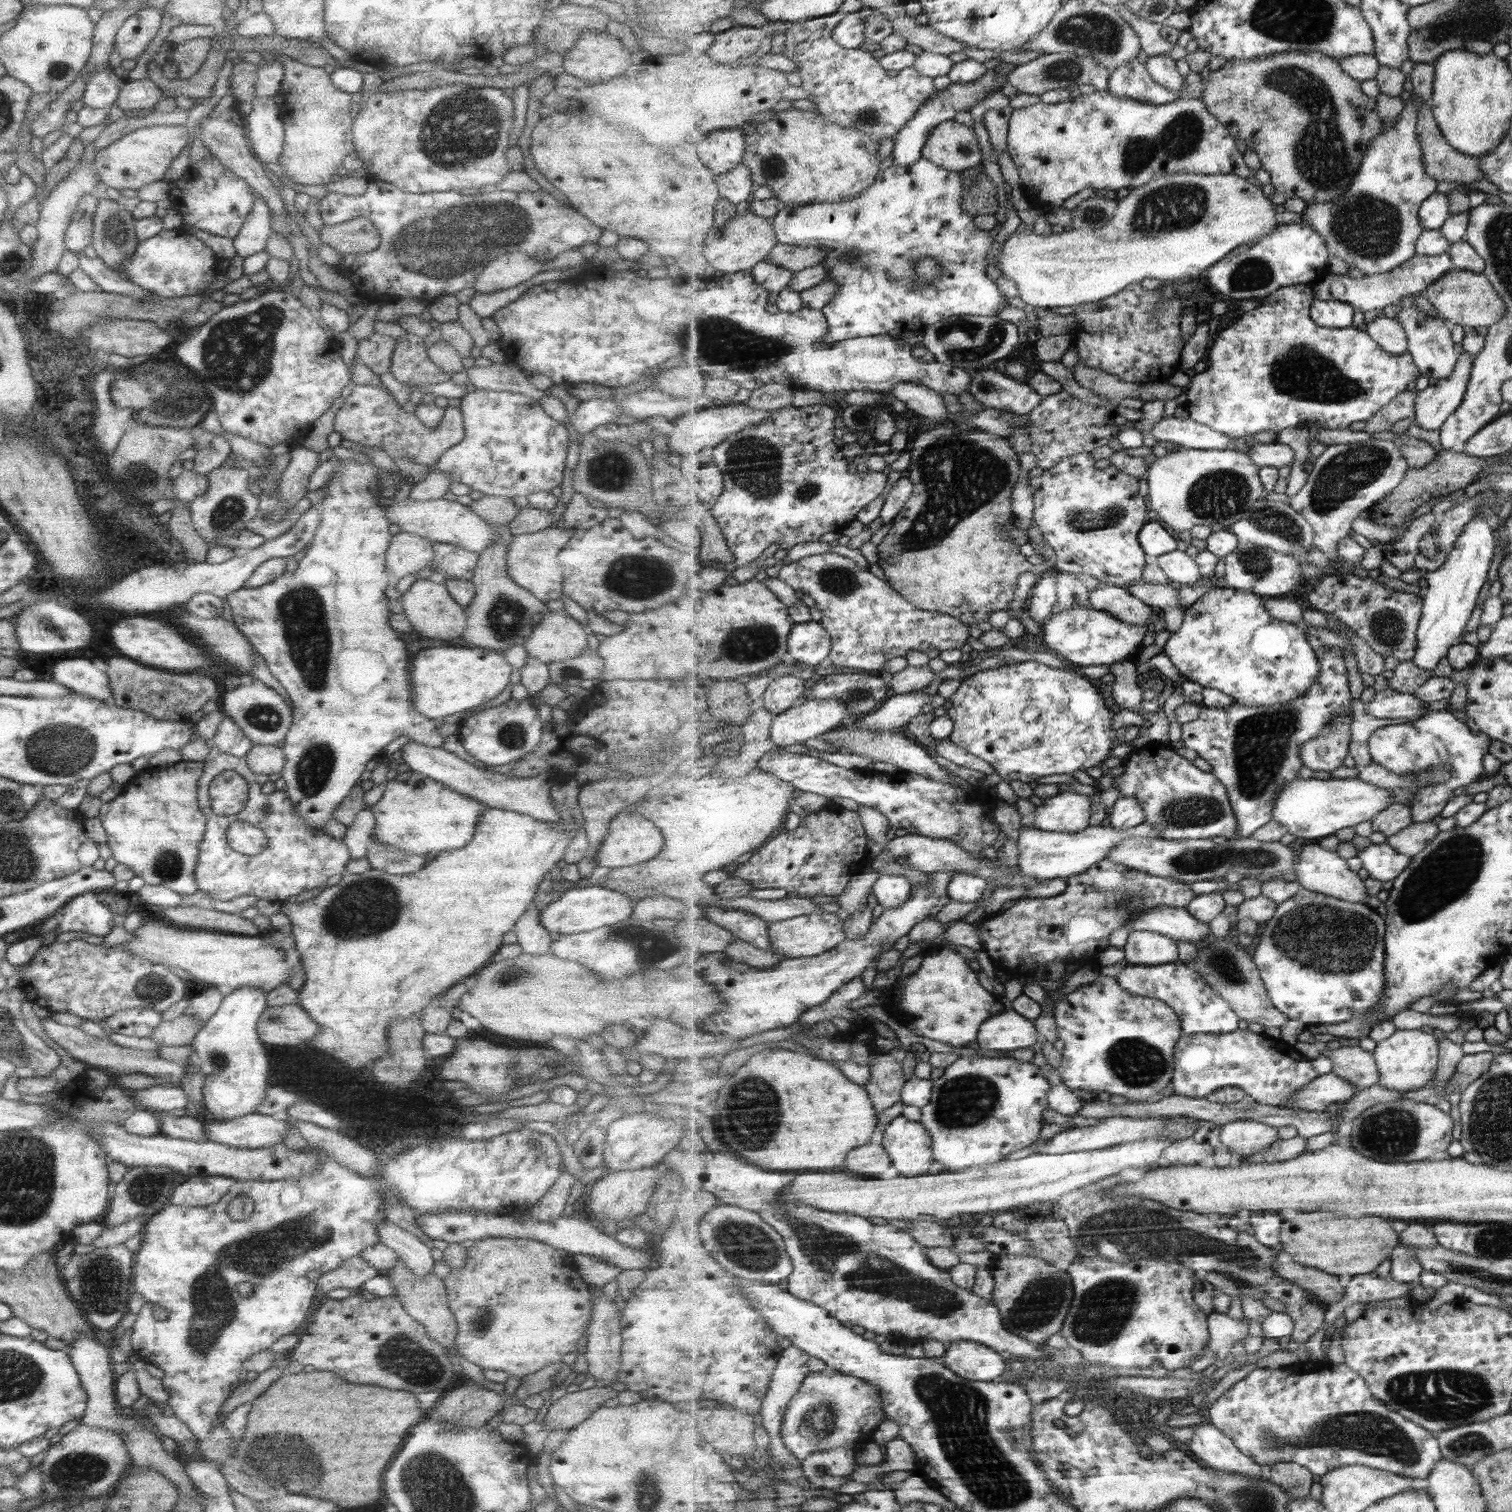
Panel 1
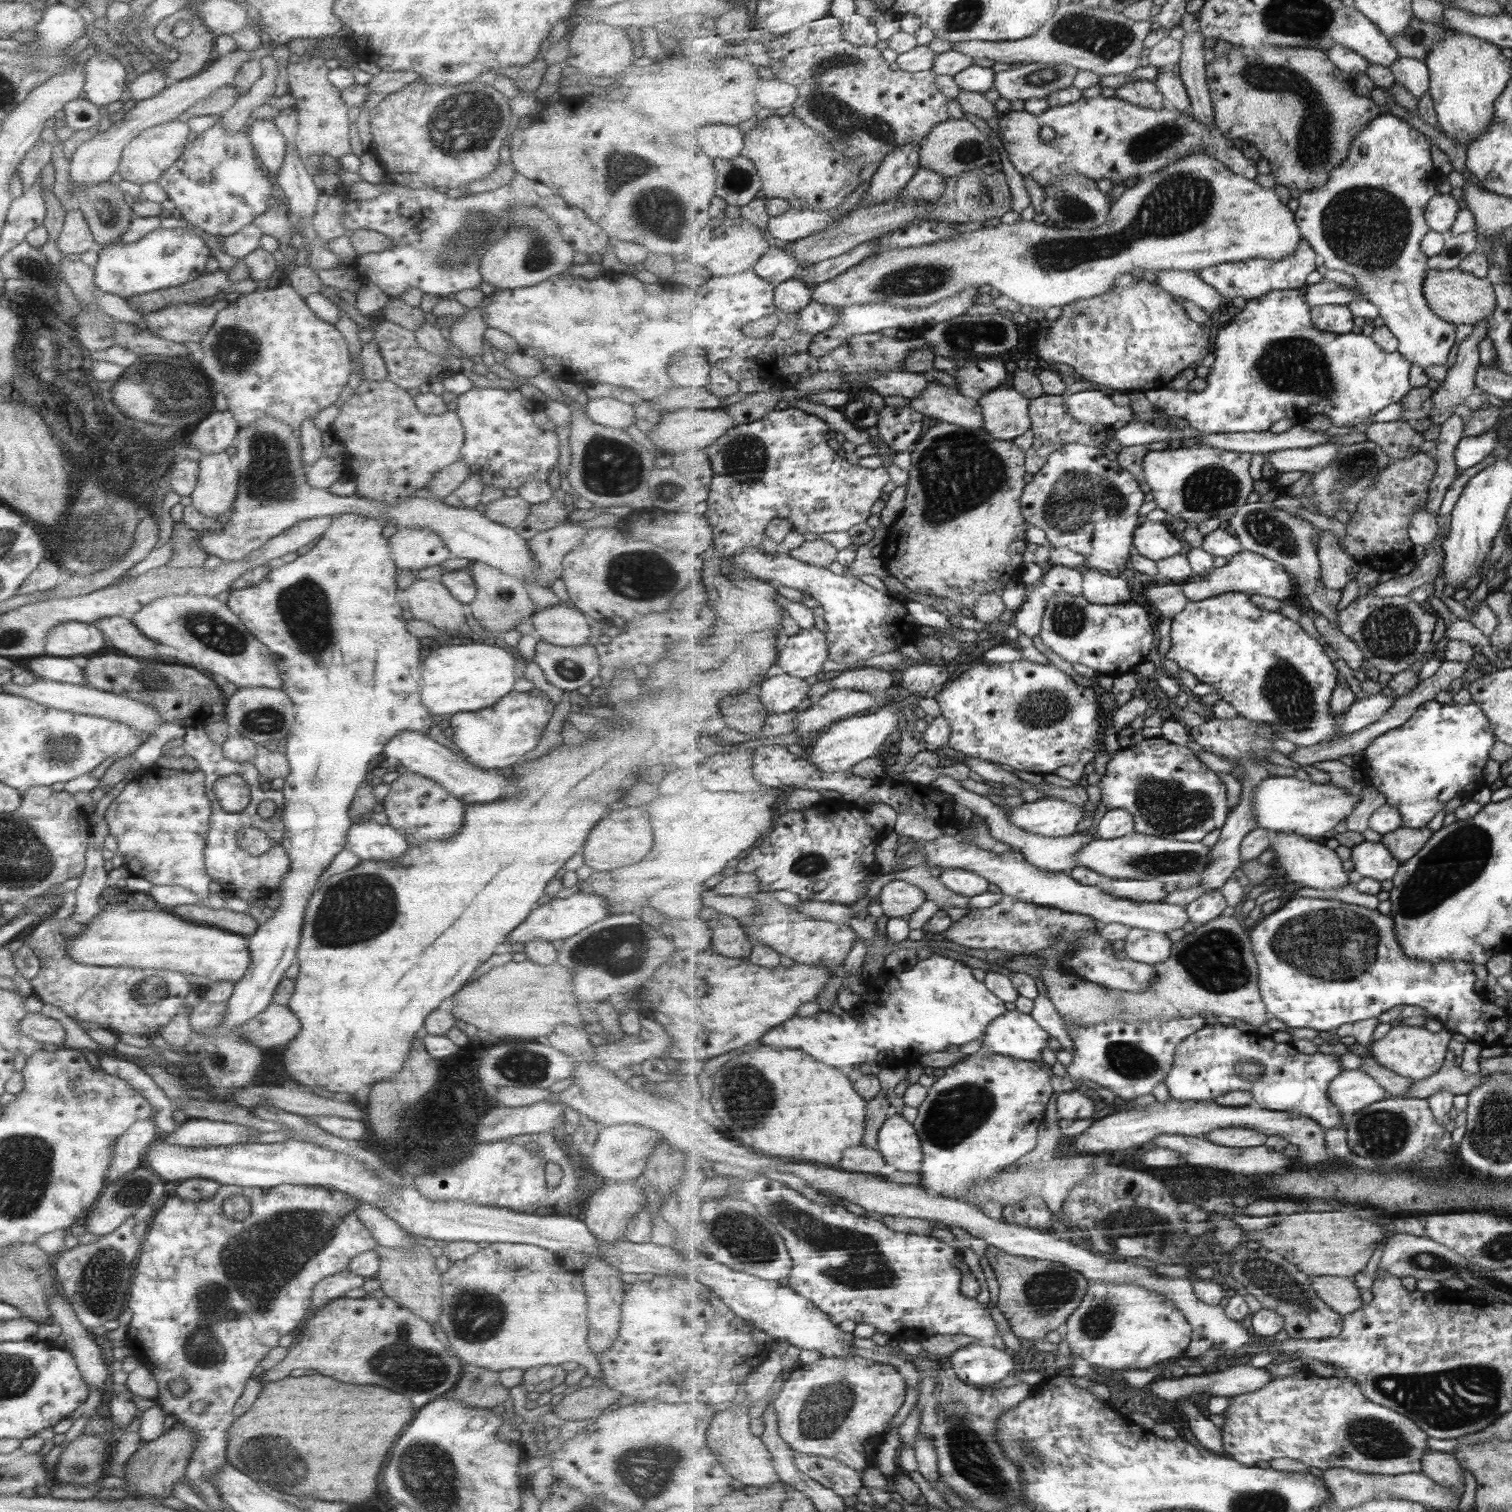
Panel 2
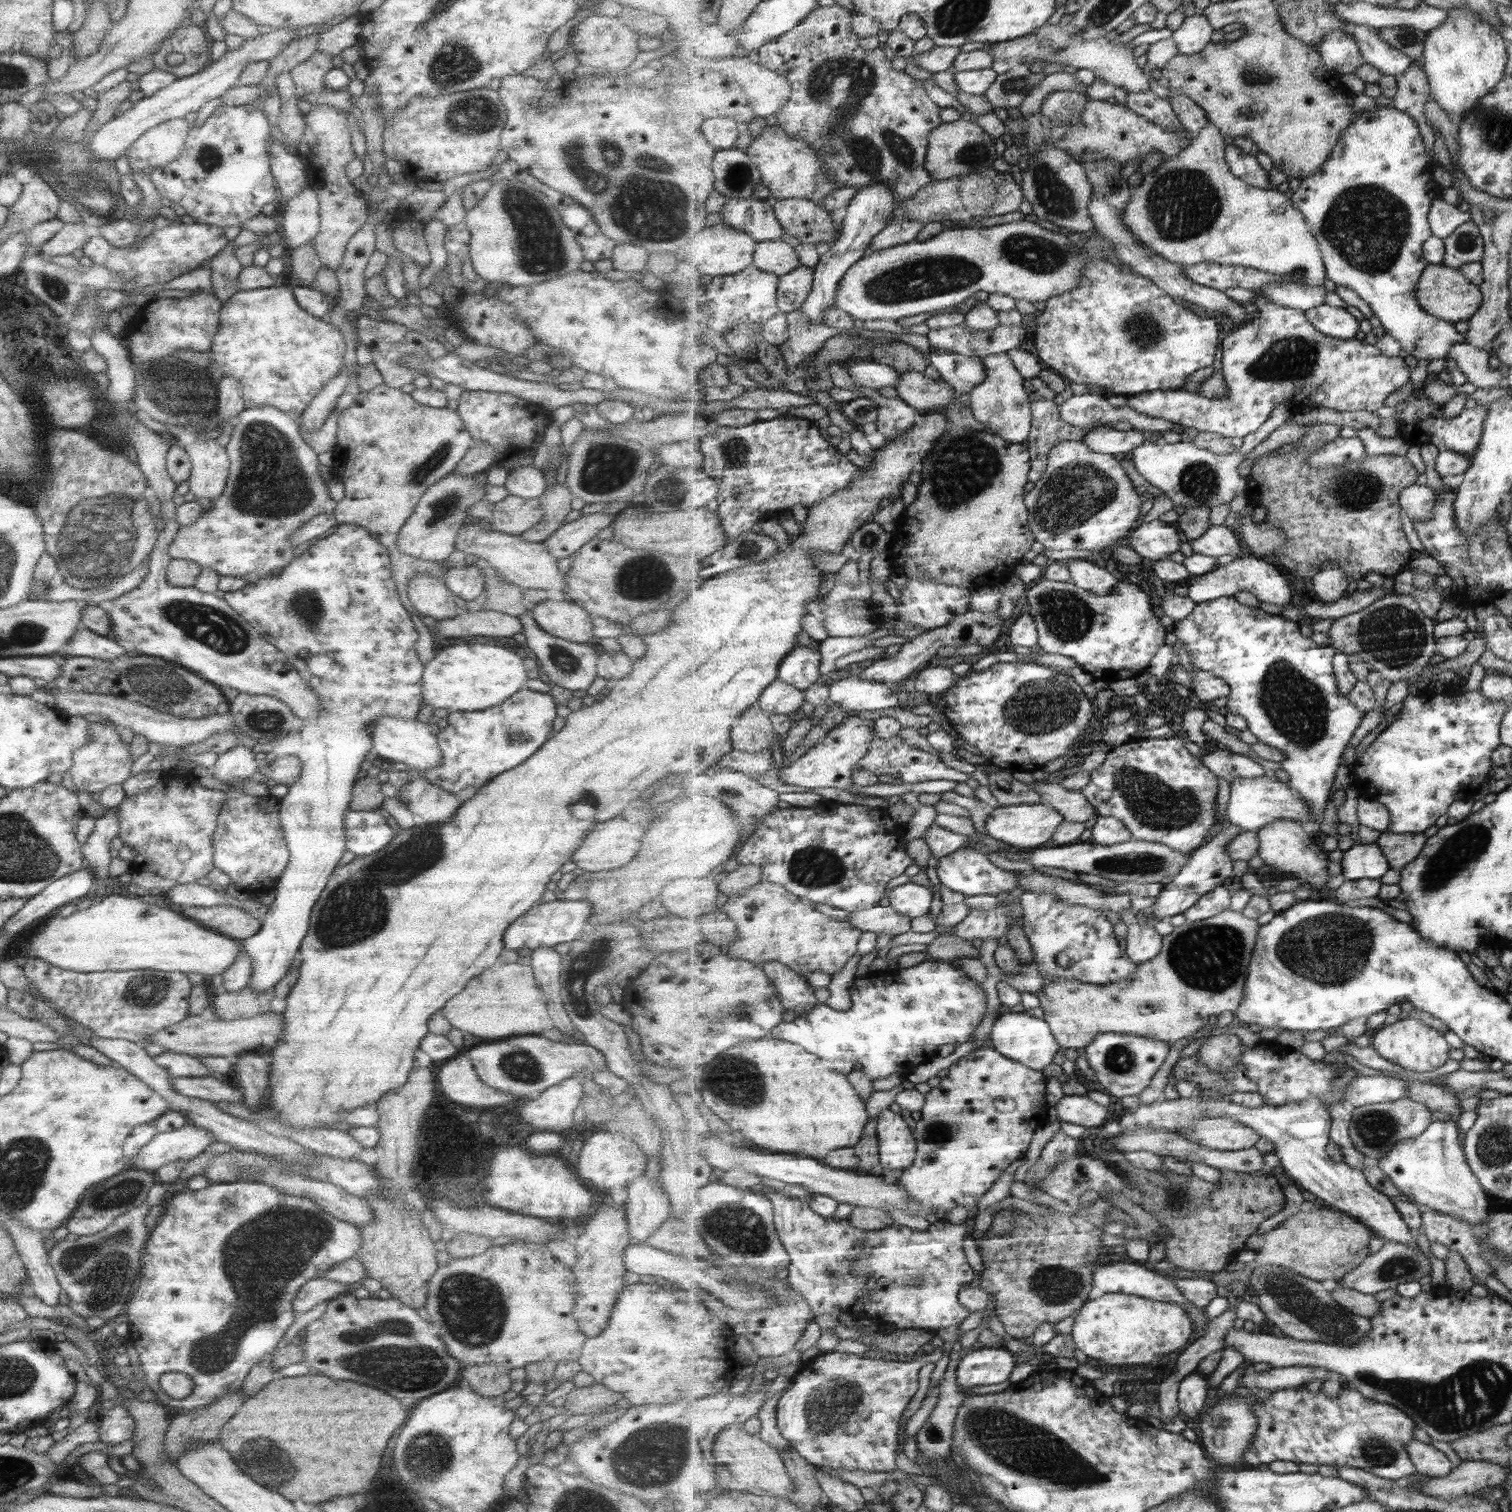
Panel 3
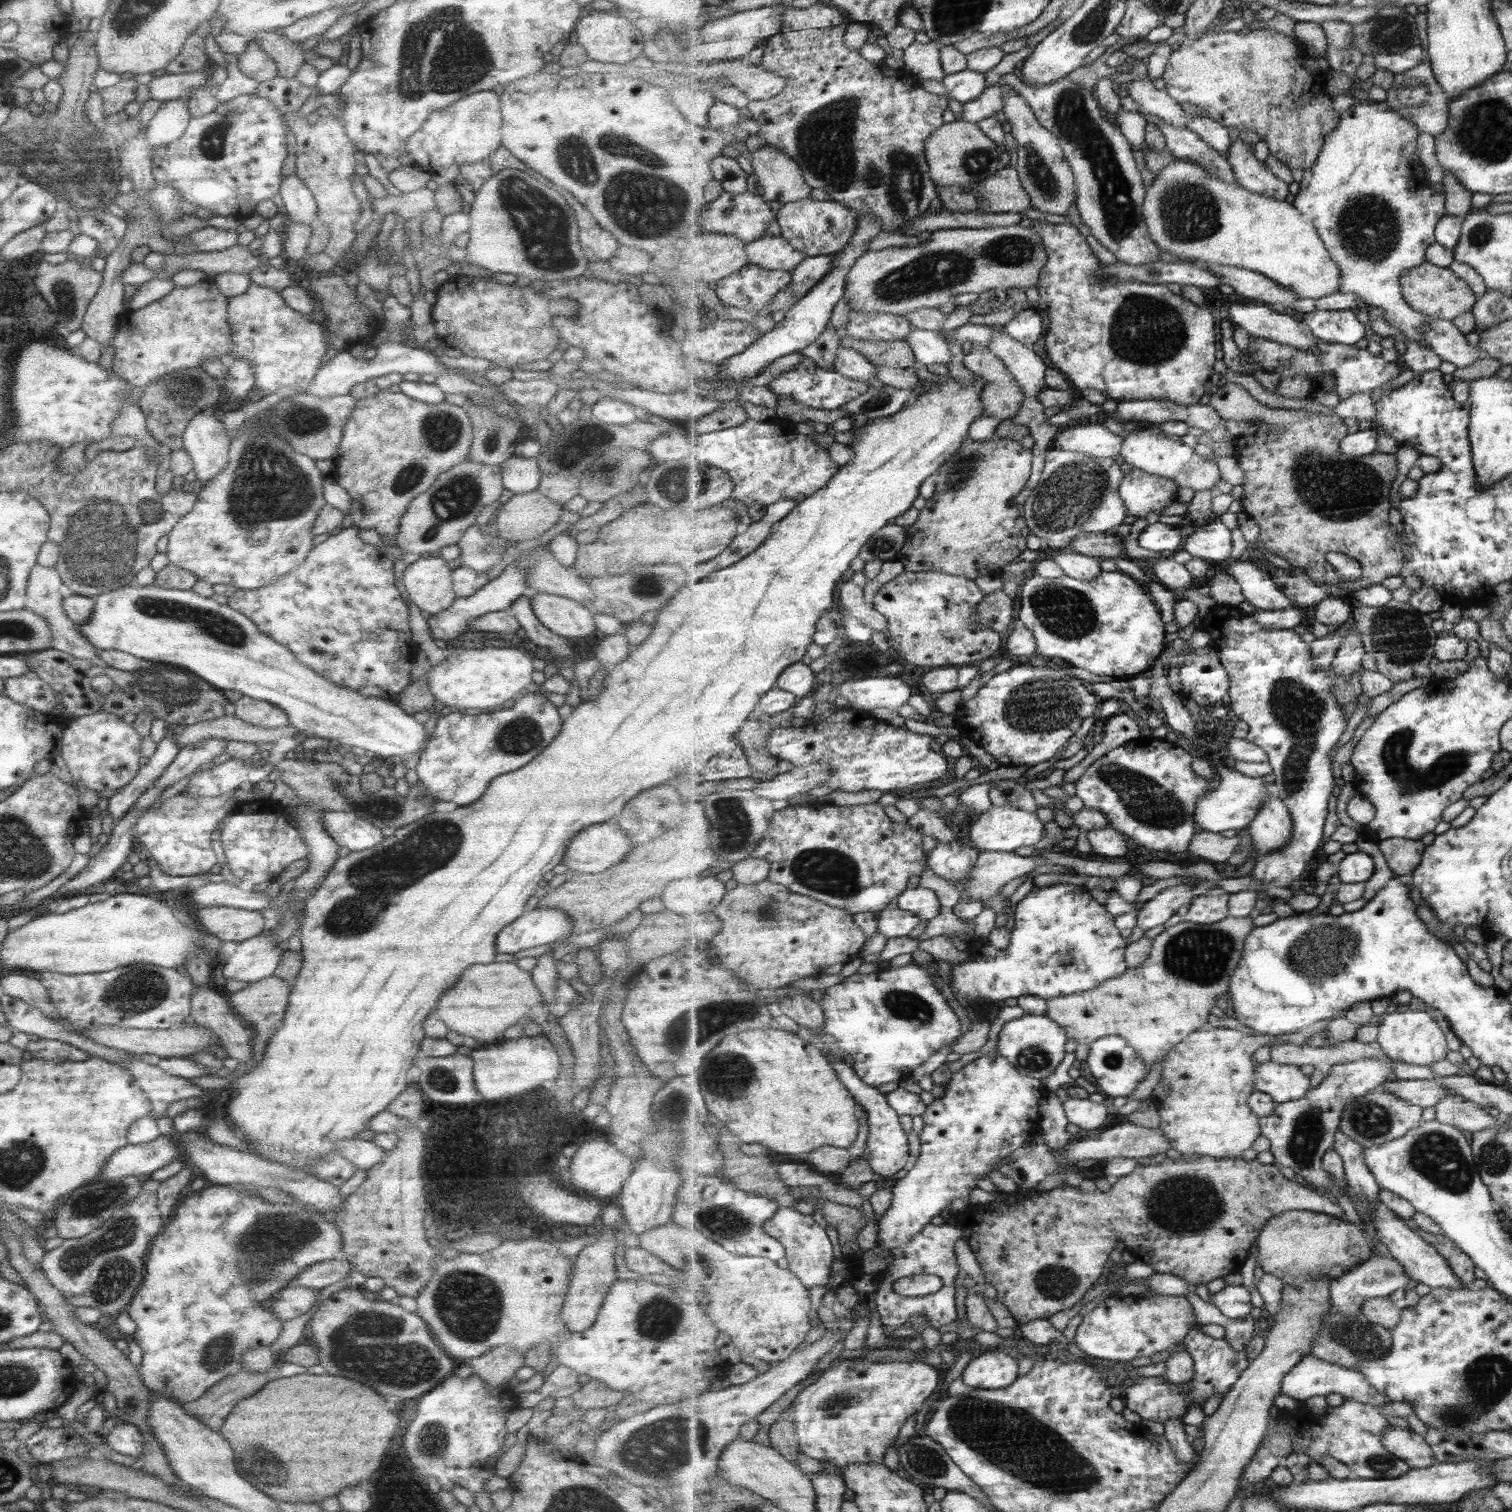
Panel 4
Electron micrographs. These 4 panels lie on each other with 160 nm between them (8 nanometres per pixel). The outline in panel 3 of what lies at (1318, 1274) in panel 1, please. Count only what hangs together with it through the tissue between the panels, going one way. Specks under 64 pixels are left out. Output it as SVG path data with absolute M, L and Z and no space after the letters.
M1339 1282L1330 1293L1341 1306L1349 1309L1351 1314L1356 1316L1363 1316L1370 1320L1373 1316L1379 1316L1379 1312L1383 1310L1382 1302L1379 1302L1372 1294L1359 1292Z

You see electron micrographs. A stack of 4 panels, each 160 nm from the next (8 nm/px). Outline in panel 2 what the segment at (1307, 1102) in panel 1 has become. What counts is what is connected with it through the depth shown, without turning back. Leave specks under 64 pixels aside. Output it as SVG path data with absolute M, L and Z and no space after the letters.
M1361 1068L1344 1070L1328 1088L1329 1100L1347 1117L1364 1111L1367 1105L1393 1097Z

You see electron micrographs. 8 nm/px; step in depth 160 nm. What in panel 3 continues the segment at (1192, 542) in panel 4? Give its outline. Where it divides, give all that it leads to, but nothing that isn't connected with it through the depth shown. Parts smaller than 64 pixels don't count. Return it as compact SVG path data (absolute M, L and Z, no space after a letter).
M1212 524L1201 538L1191 541L1190 544L1199 554L1212 557L1230 554L1238 557L1243 552L1239 539L1240 537L1232 528L1222 524Z

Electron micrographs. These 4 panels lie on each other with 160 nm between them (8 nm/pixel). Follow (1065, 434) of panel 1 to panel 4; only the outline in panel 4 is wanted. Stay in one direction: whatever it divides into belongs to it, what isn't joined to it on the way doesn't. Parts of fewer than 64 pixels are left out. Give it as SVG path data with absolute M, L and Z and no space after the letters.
M1026 397L1021 403L1021 410L1015 419L1011 419L1011 423L1028 427L1033 439L1033 462L1032 475L1030 476L1027 488L1035 489L1046 465L1047 453L1053 448L1057 435L1062 431L1059 426L1049 424L1049 416L1045 414L1045 406L1037 397Z

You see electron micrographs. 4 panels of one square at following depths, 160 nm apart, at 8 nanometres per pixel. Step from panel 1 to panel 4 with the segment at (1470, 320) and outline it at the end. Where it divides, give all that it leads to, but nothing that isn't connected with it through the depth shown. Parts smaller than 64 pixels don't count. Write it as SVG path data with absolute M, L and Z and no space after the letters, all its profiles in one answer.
M1429 261L1408 270L1402 276L1402 287L1404 288L1405 300L1408 300L1413 308L1432 318L1450 321L1472 310L1479 299L1468 282L1463 280L1451 267L1441 268Z

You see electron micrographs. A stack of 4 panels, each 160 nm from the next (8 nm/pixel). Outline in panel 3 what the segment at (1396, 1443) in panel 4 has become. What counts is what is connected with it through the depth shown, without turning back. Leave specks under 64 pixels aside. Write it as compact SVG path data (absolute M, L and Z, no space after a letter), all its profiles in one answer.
M1416 1438L1407 1445L1407 1452L1418 1472L1426 1476L1449 1476L1455 1468L1455 1464L1441 1450Z

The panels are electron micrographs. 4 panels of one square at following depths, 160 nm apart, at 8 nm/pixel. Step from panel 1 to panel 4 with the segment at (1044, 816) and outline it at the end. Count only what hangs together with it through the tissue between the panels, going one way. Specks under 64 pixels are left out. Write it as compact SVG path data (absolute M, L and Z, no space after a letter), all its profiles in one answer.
M995 806L978 816L978 819L968 826L967 838L973 848L980 852L1015 852L1017 848L1033 846L1042 840L1046 834L1046 823L1039 818L1037 812L1021 810L1017 806Z

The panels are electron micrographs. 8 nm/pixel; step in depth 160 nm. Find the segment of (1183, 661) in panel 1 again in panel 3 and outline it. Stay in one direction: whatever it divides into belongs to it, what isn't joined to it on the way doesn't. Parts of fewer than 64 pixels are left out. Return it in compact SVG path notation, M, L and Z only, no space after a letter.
M1228 596L1196 604L1195 610L1182 621L1173 624L1173 633L1182 647L1192 654L1192 664L1199 670L1212 672L1227 681L1232 688L1225 710L1247 719L1248 729L1260 738L1261 743L1282 750L1288 757L1281 762L1289 774L1289 783L1310 806L1312 820L1309 831L1313 833L1321 820L1321 814L1329 802L1331 788L1337 777L1339 760L1349 746L1353 734L1361 726L1367 711L1339 692L1334 672L1335 658L1339 652L1334 646L1319 646L1309 636L1303 636L1299 623L1283 615L1263 612L1250 607L1235 597Z

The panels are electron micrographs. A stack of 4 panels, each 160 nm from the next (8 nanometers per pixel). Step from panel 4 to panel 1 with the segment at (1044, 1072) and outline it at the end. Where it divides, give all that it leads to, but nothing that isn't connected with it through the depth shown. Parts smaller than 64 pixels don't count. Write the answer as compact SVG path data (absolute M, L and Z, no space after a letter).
M1015 1009L993 1016L980 1026L975 1046L987 1050L1019 1050L1033 1046L1035 1042L1045 1042L1045 1038L1037 1032L1033 1020L1019 1014Z

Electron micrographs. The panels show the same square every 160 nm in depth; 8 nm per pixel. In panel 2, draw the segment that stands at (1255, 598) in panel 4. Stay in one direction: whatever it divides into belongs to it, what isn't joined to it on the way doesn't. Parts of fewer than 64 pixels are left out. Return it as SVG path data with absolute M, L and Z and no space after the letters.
M1243 550L1241 553L1228 558L1226 564L1217 567L1207 573L1207 576L1195 576L1194 579L1183 582L1184 593L1190 601L1199 602L1209 597L1219 596L1228 592L1244 592L1260 594L1271 598L1285 600L1293 592L1293 580L1289 576L1289 571L1276 560L1269 557Z

